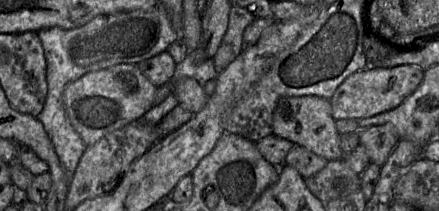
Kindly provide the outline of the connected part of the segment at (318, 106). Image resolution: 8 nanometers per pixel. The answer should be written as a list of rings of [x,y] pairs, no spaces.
[[[314,95],[280,98],[272,114],[273,134],[301,146],[328,162],[341,159],[345,154],[340,147],[340,134],[332,116],[330,100]]]

